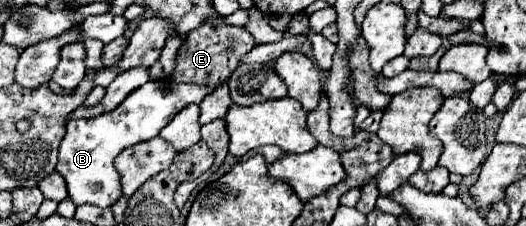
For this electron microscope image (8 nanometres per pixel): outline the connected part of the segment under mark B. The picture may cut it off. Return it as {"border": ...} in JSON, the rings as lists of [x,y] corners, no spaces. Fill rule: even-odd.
{"border":[[[168,79],[148,81],[142,89],[136,89],[122,101],[114,111],[104,113],[92,119],[74,119],[66,125],[66,135],[60,143],[60,155],[56,171],[66,179],[70,189],[70,199],[74,205],[96,205],[96,207],[110,207],[120,195],[120,175],[114,169],[114,157],[134,143],[152,139],[160,133],[172,117],[182,111],[186,105],[200,103],[214,87],[194,85],[194,83],[174,83]]]}

